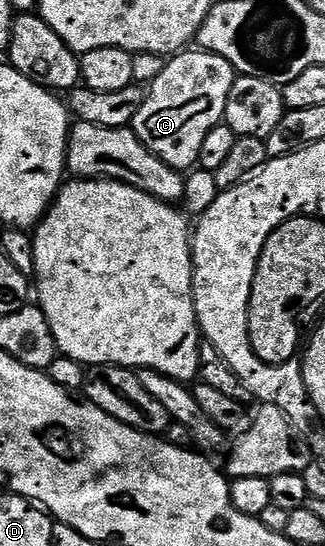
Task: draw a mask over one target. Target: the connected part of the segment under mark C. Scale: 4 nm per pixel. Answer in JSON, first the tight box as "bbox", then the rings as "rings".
{"bbox":[130,48,237,171],"rings":[[[199,48],[185,49],[169,57],[162,76],[147,87],[142,108],[138,108],[138,116],[134,116],[130,129],[154,156],[175,170],[191,171],[199,163],[202,143],[210,128],[224,121],[226,100],[237,77],[235,68],[222,60],[222,56]]]}

